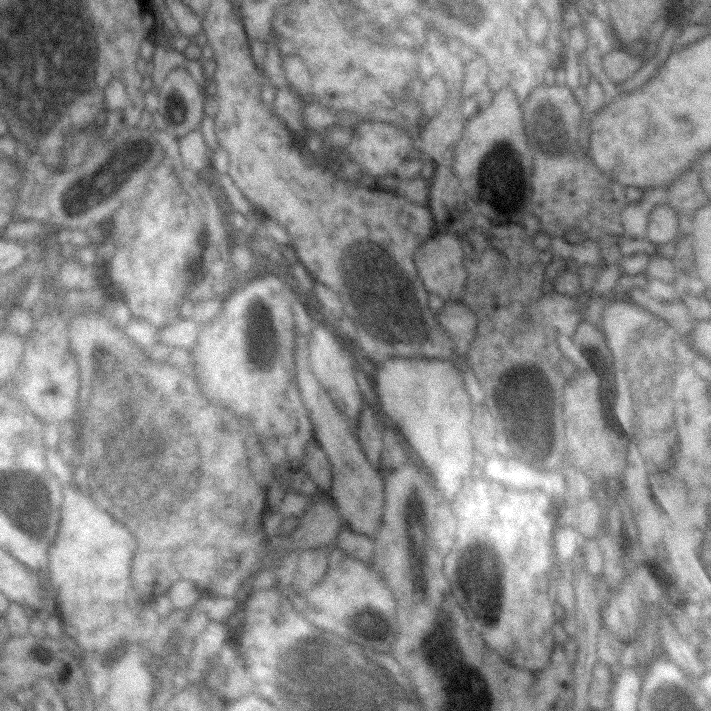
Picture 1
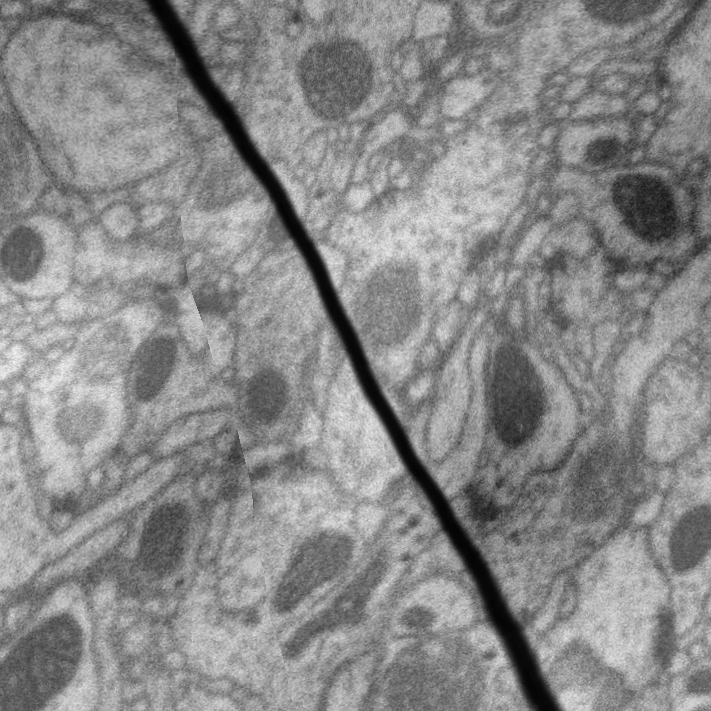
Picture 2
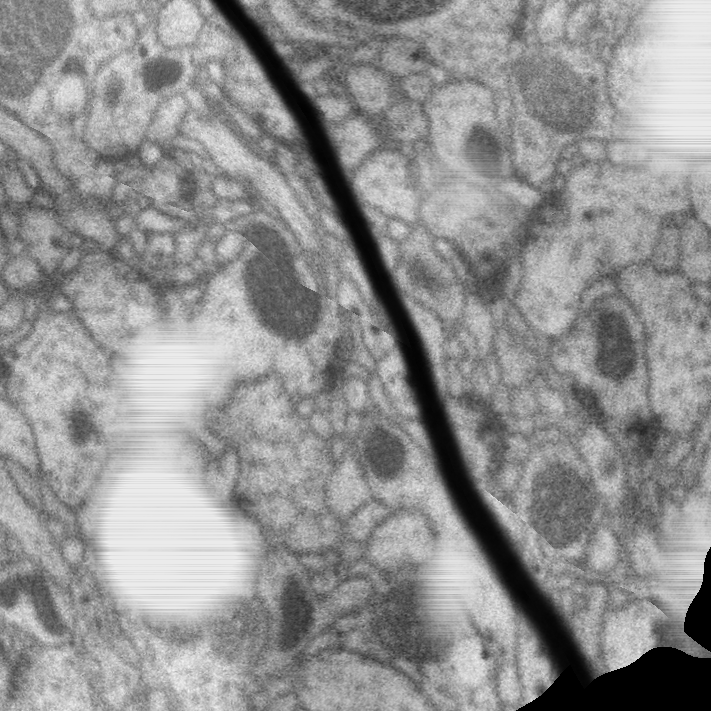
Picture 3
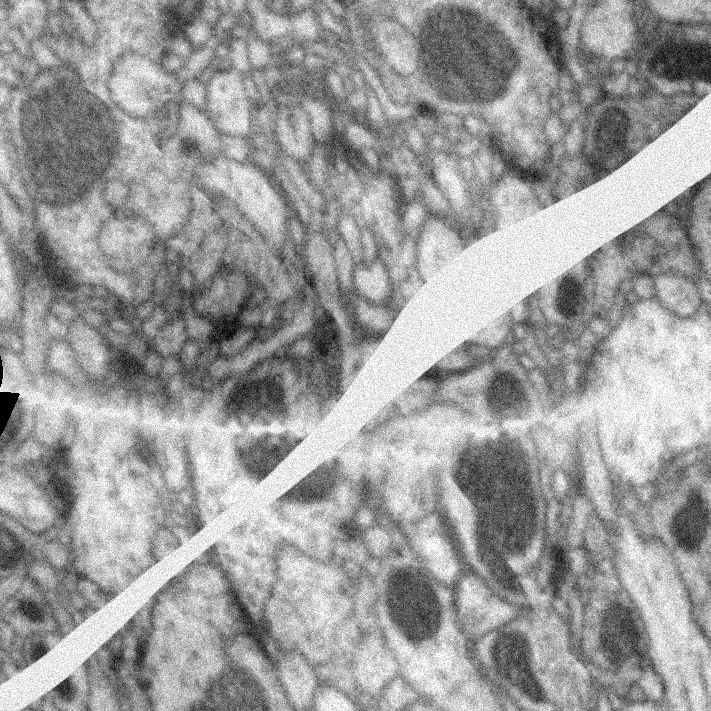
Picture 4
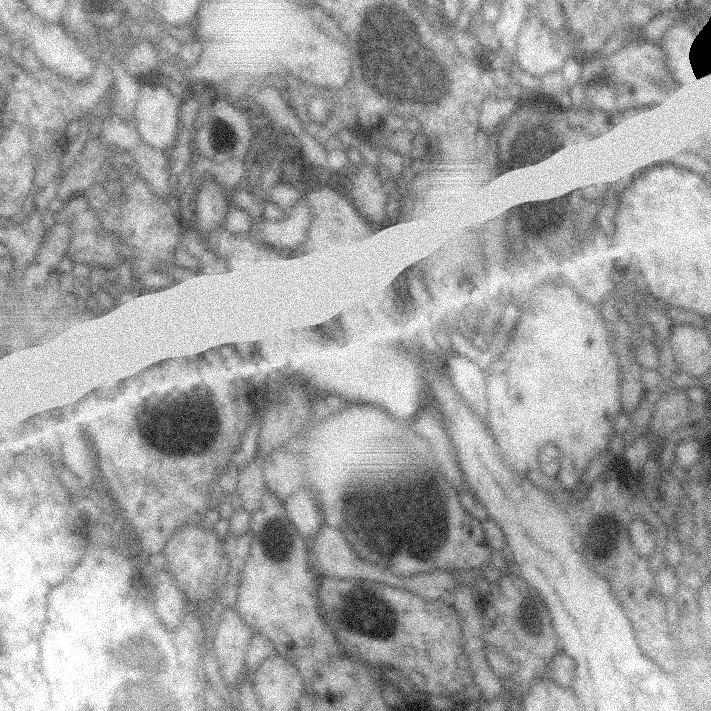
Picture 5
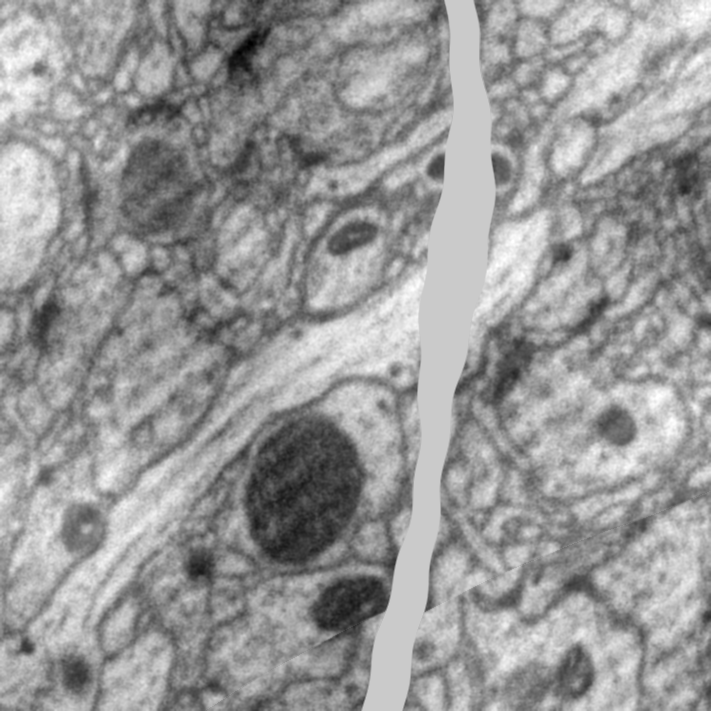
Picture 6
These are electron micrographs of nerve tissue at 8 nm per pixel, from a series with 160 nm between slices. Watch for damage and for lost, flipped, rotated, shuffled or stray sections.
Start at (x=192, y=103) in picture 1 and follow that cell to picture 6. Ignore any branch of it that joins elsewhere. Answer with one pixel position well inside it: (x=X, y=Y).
(x=573, y=142)

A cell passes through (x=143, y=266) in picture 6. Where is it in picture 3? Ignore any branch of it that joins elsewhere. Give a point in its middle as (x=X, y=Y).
(x=626, y=153)

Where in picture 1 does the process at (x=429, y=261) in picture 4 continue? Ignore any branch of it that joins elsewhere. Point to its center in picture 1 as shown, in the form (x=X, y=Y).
(x=440, y=265)

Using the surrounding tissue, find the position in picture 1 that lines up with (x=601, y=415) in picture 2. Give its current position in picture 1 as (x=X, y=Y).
(x=142, y=388)

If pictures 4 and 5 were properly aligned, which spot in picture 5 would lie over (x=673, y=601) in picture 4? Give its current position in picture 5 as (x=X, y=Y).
(x=587, y=592)

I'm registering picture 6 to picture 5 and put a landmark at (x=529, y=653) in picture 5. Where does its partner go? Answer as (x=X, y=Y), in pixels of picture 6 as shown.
(x=155, y=625)

